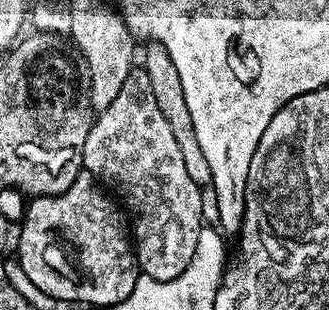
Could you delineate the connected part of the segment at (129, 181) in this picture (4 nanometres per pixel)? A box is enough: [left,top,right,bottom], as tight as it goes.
[82,69,204,281]

